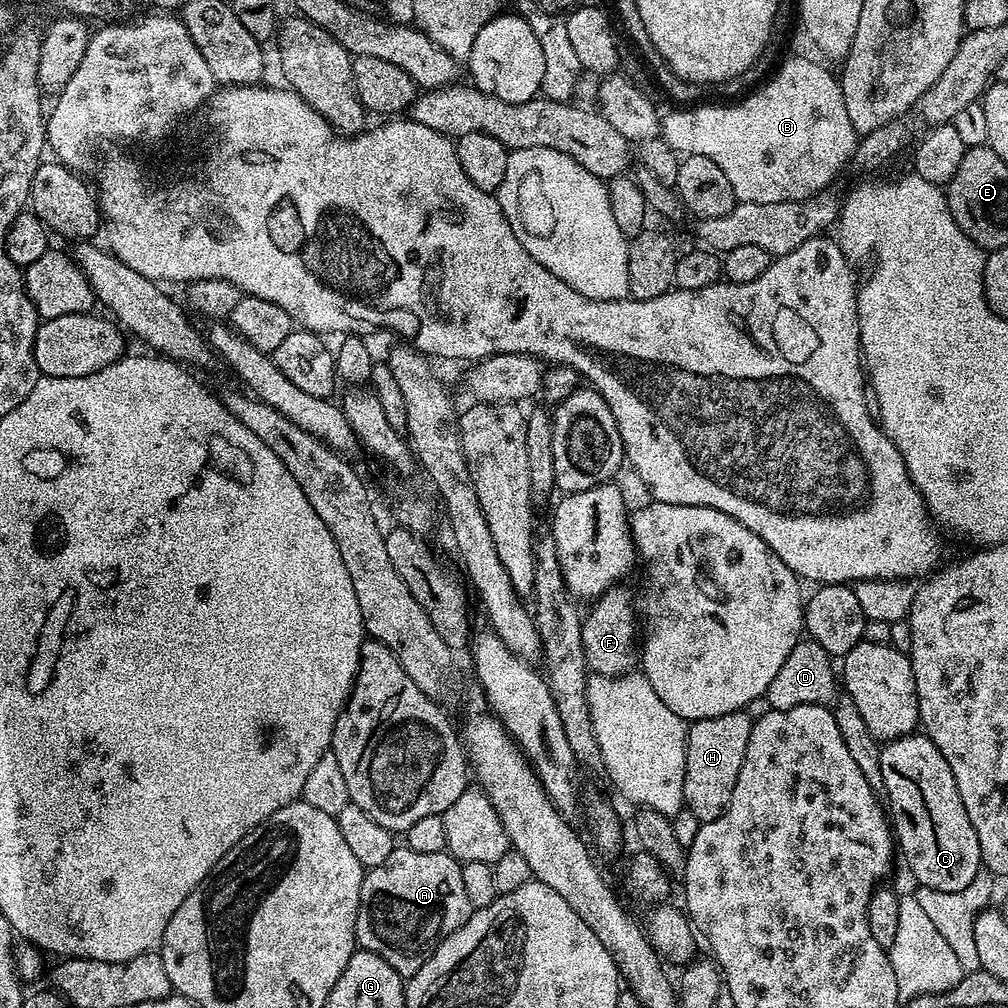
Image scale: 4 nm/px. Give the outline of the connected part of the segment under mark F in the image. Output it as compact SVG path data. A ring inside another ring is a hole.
M624 586L603 592L591 601L589 612L582 616L582 650L589 669L600 676L623 676L638 664L638 612L634 607L634 596Z

